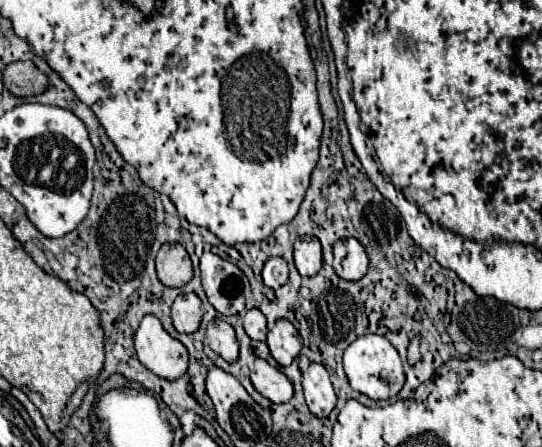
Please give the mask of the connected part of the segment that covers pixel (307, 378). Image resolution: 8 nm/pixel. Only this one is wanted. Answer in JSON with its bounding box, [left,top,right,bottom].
[302,363,336,419]

